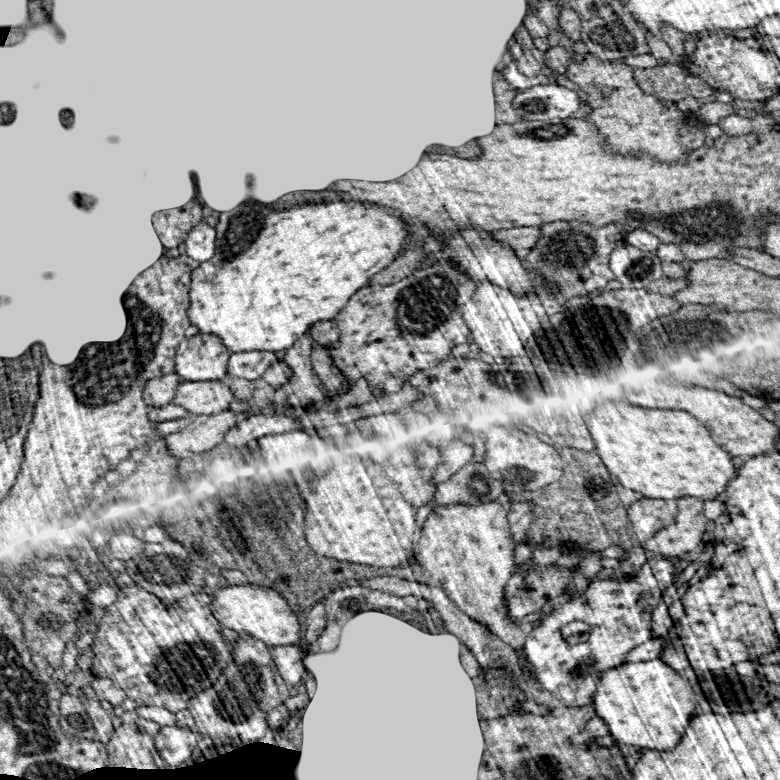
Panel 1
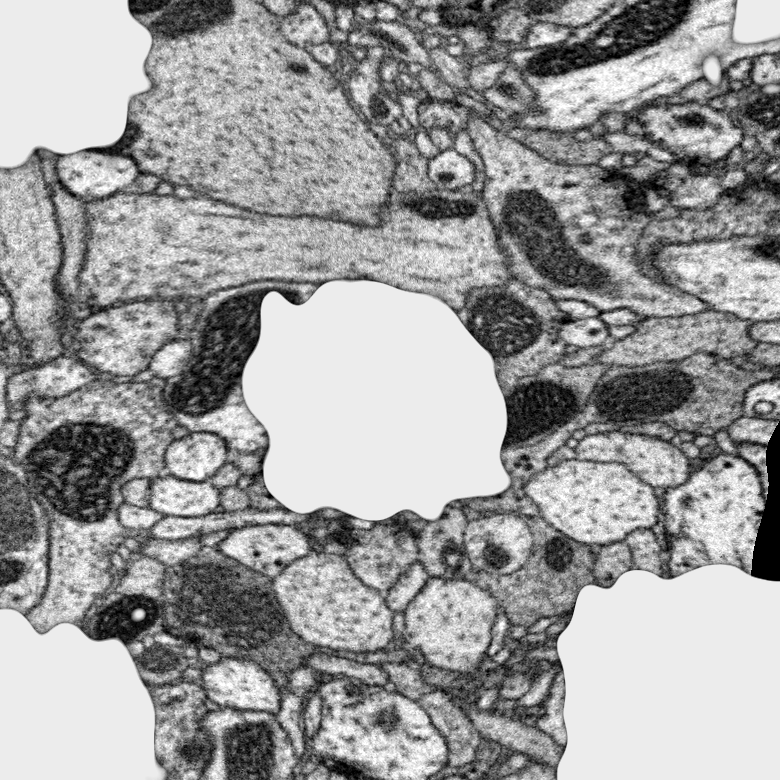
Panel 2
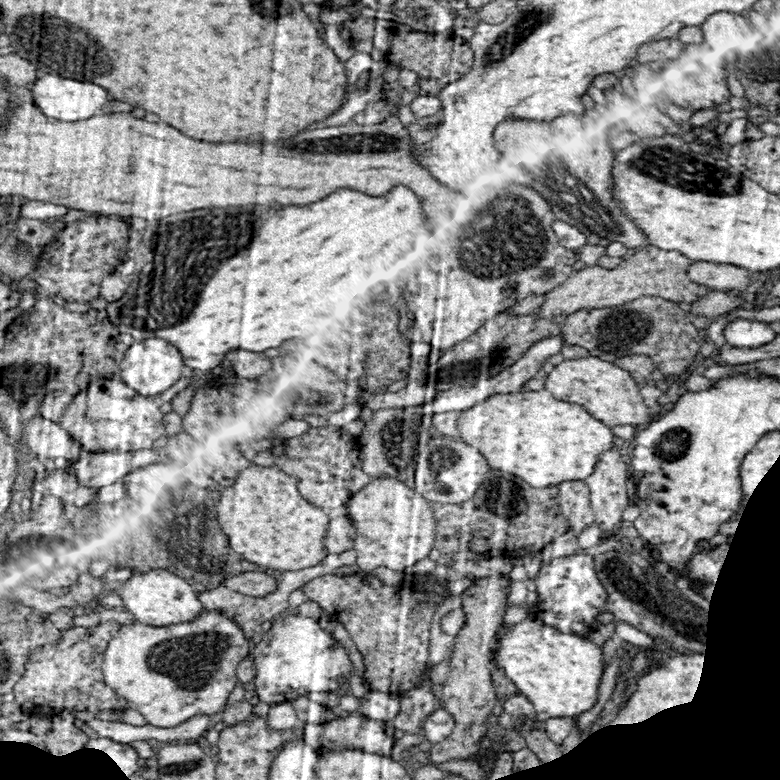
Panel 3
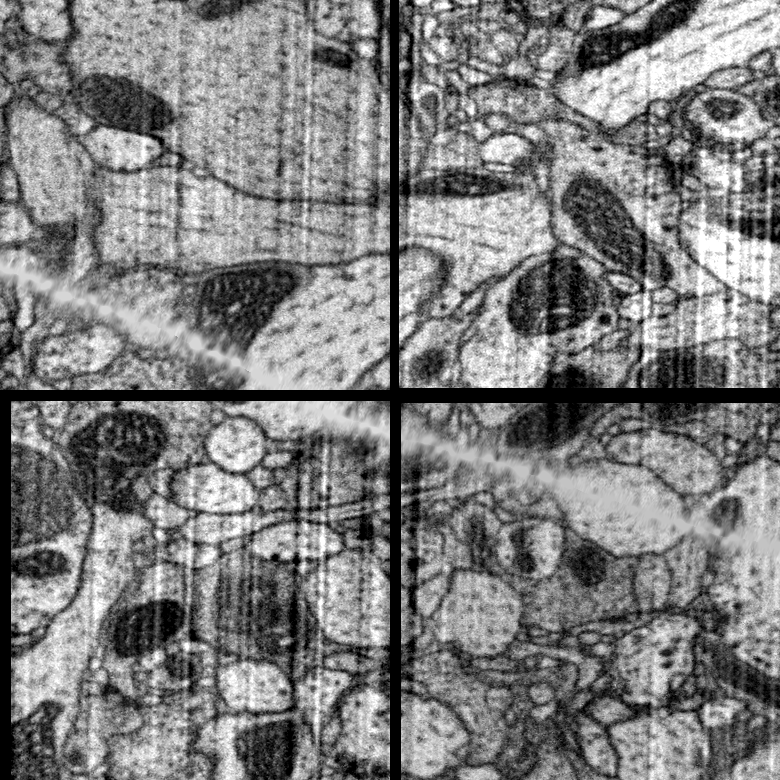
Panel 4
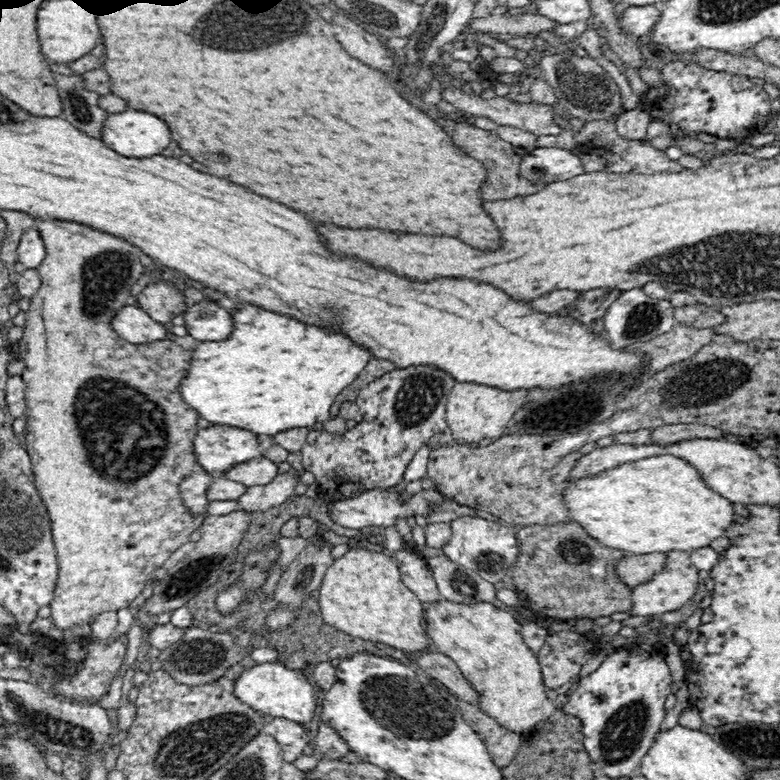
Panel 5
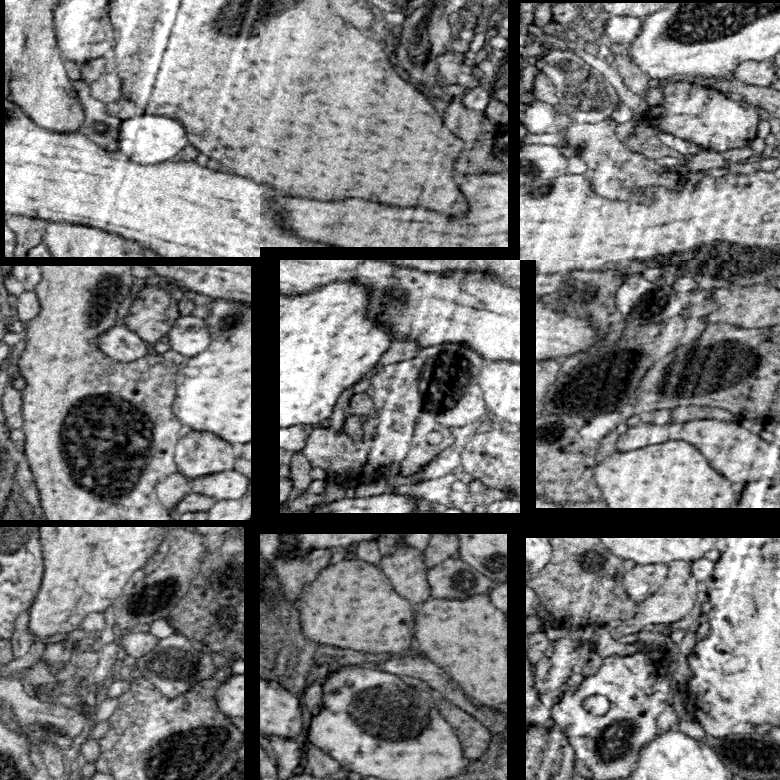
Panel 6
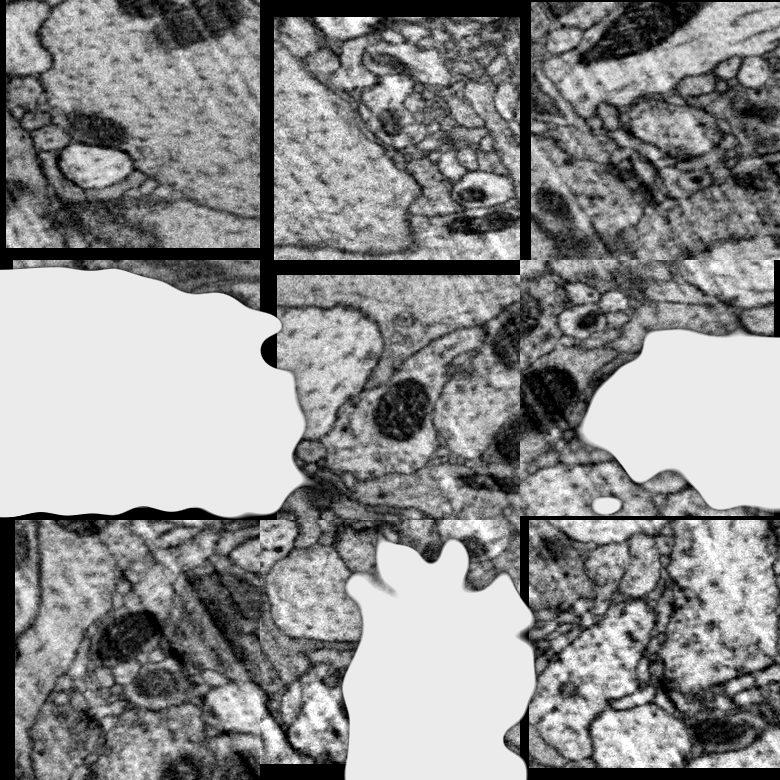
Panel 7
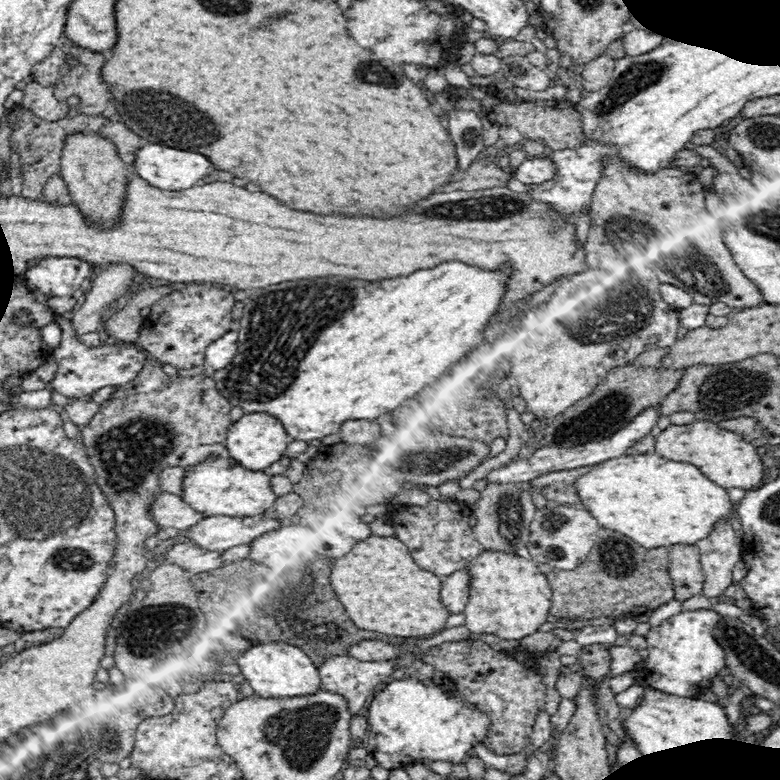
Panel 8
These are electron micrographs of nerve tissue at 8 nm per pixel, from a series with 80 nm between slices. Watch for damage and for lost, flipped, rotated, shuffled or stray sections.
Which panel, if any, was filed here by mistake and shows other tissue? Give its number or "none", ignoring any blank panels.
none

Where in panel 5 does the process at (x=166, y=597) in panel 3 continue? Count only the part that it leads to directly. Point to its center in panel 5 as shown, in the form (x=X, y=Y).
(x=270, y=687)

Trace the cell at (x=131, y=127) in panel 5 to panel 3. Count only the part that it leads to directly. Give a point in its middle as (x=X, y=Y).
(x=61, y=99)

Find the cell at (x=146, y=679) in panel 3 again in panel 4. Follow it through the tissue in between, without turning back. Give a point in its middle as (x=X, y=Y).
(x=258, y=760)

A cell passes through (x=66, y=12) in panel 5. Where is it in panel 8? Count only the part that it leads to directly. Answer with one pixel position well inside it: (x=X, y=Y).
(x=90, y=20)

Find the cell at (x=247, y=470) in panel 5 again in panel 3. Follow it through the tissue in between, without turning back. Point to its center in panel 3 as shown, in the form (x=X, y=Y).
(x=109, y=416)

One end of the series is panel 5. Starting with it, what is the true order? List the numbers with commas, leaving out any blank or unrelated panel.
5, 6, 1, 7, 2, 4, 8, 3

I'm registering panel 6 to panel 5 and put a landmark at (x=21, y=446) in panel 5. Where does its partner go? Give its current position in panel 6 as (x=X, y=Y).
(x=17, y=458)

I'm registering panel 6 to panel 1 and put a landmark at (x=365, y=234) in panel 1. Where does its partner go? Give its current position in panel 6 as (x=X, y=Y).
(x=384, y=302)

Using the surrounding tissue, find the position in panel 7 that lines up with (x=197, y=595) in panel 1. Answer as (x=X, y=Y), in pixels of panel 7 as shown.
(x=195, y=705)

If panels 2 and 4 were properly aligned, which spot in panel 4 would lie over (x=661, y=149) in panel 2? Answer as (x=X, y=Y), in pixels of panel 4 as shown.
(x=694, y=131)

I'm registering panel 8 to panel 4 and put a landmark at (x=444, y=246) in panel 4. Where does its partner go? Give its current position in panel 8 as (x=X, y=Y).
(x=485, y=269)

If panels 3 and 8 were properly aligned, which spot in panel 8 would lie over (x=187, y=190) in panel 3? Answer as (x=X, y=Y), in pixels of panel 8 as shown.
(x=289, y=258)

